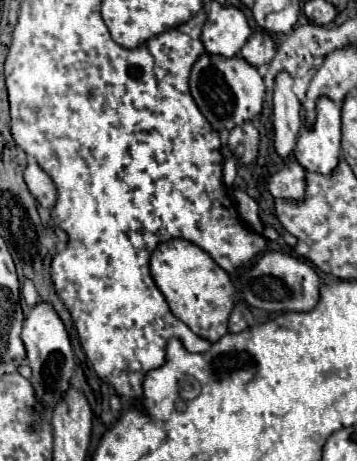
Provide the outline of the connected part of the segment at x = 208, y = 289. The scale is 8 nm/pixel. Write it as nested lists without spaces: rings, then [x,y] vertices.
[[[181,238],[163,242],[155,248],[151,254],[151,276],[171,306],[171,312],[207,342],[217,342],[227,332],[225,326],[237,302],[269,312],[305,312],[317,304],[321,286],[321,278],[307,262],[277,250],[263,252],[247,272],[235,278],[215,264],[205,250]]]

